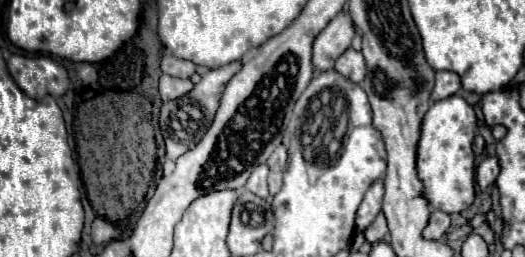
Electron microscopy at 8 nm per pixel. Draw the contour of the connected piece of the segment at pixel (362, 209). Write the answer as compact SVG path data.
M375 180L369 186L369 190L367 190L367 194L365 194L365 198L363 198L361 206L359 206L359 212L357 212L357 220L355 220L357 230L365 230L375 220L375 216L381 212L383 192L385 192L383 180Z

